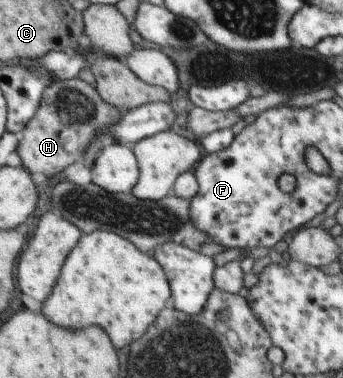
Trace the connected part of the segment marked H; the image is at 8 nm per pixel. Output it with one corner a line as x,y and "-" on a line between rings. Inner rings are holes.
74,77
68,81
53,81
44,91
40,98
38,111
31,117
31,120
25,125
21,134
18,134
19,140
16,148
19,158
21,158
22,166
31,174
45,174
45,176
53,176
62,172
66,166
81,161
85,153
85,148
97,134
105,133
114,125
119,118
119,109
107,104
98,93
87,82
-
67,88
77,88
77,92
81,92
87,100
91,100
95,104
95,108
101,112
101,120
85,120
85,122
63,122
59,118
59,106
57,106
57,98
61,90

